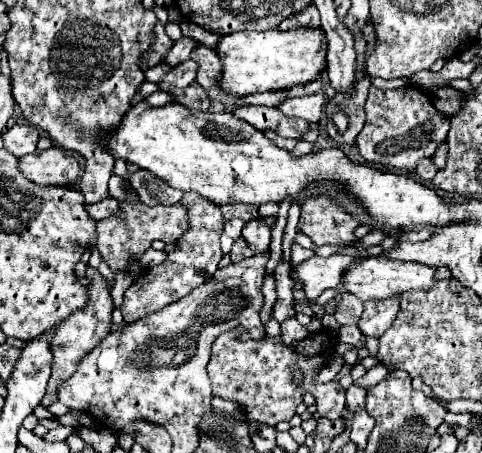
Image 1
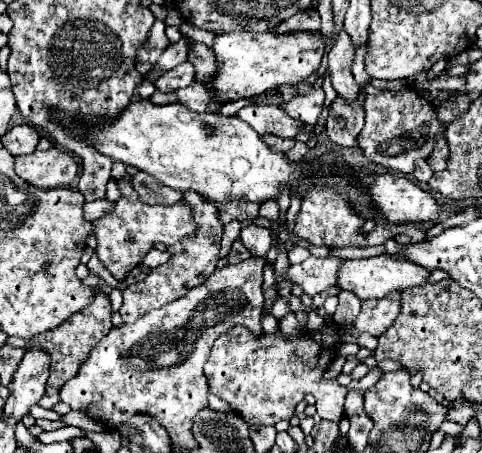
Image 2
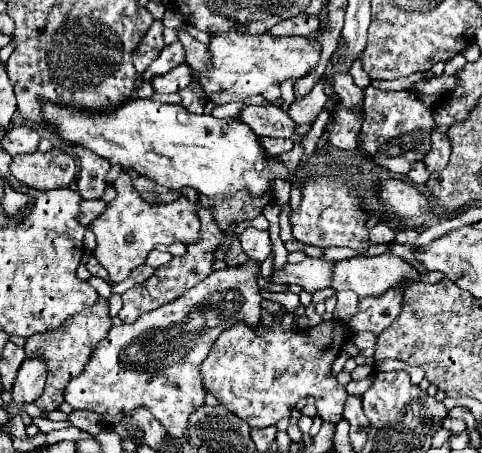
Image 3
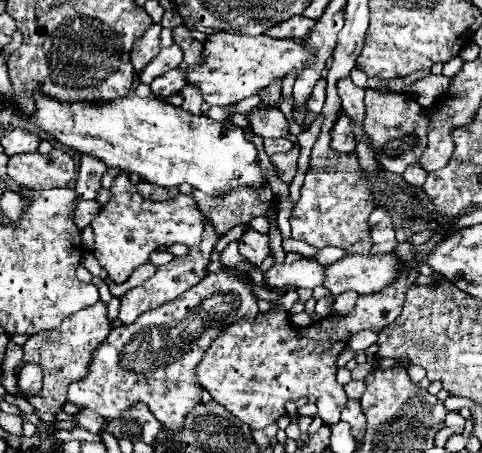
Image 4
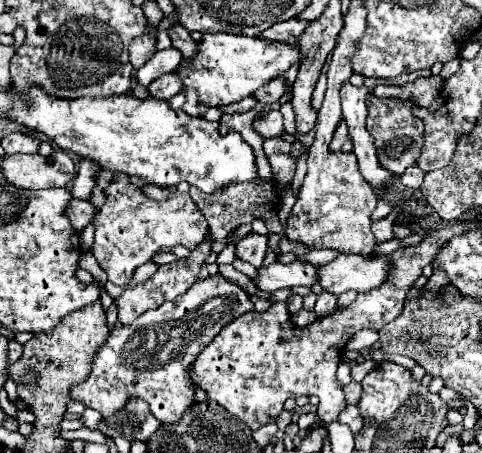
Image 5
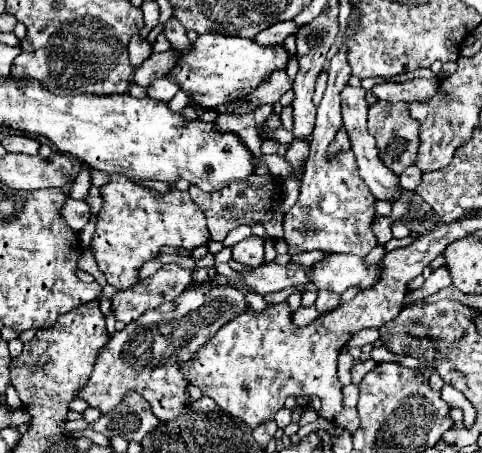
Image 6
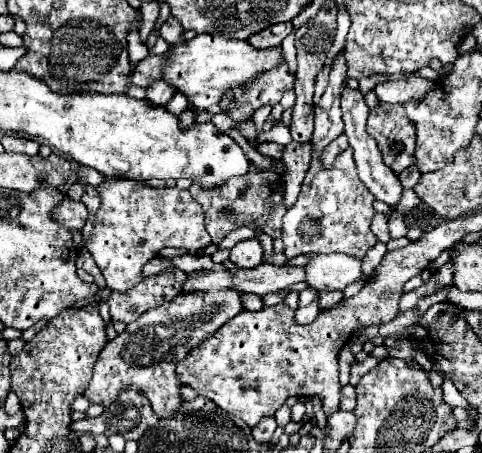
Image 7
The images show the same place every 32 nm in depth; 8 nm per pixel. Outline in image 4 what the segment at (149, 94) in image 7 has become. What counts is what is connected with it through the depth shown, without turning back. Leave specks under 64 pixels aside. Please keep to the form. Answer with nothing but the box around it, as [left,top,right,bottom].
[150,68,188,96]

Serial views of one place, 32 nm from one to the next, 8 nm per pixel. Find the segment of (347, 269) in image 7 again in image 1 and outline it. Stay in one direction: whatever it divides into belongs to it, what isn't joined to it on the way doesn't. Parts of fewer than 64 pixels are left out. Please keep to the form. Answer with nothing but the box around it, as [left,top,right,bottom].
[344,256,438,302]

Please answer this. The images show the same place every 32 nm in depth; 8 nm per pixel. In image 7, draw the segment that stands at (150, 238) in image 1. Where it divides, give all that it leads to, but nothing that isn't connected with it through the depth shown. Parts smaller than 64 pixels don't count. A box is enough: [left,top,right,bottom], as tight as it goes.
[86,176,210,292]

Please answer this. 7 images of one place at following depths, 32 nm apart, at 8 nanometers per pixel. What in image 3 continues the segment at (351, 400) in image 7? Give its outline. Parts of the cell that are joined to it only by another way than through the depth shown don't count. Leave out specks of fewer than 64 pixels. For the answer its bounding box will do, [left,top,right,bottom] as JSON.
[346,372,376,394]

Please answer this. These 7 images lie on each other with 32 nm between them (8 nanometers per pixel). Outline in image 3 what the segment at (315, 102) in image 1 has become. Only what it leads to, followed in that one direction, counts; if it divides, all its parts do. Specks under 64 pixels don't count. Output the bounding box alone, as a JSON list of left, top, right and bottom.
[290,82,324,126]

